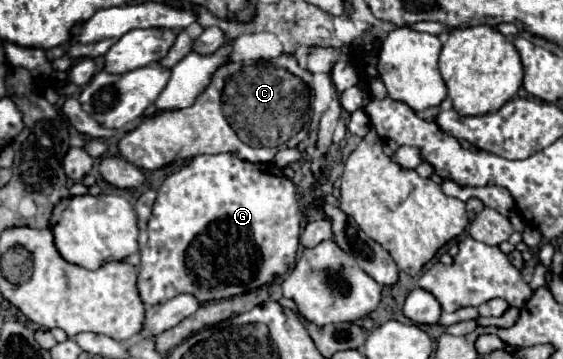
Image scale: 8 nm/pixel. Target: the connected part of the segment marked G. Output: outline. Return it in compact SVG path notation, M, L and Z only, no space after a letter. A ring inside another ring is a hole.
M223 152L195 156L179 172L167 176L157 192L153 216L147 224L147 244L141 248L137 290L143 304L163 304L177 294L193 294L199 304L253 292L287 274L299 250L303 214L297 202L297 186L275 164L253 164Z

